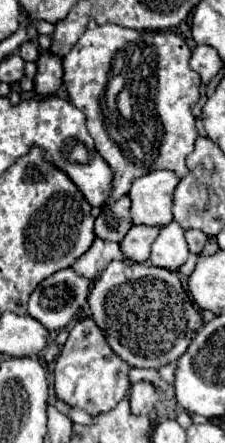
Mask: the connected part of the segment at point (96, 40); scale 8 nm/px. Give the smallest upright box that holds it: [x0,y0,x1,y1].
[63,22,199,204]

